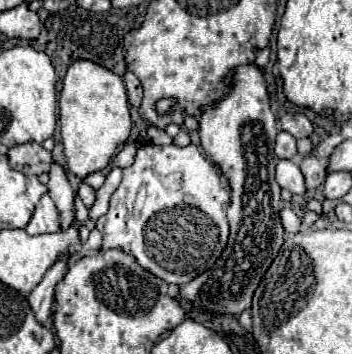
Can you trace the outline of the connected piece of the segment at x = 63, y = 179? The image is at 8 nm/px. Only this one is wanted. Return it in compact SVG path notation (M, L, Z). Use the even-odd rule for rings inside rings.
M53 163L51 171L49 171L49 183L47 183L49 195L55 201L59 215L61 215L61 229L69 229L71 221L73 221L73 187L67 179L67 173L63 169L63 165Z

